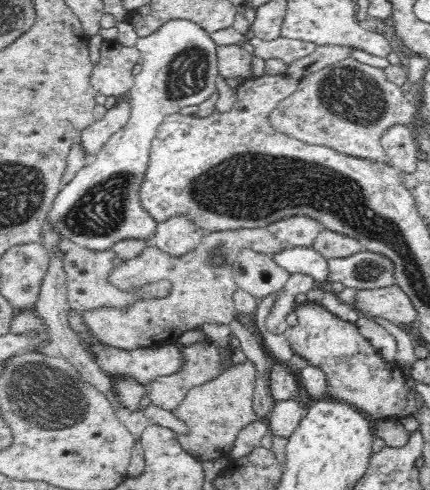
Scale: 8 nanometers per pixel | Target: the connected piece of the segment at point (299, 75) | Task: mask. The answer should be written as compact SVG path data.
M322 45L303 58L293 60L285 70L285 75L300 81L304 76L310 76L322 68L335 64L338 61L350 57L354 50L352 46Z

